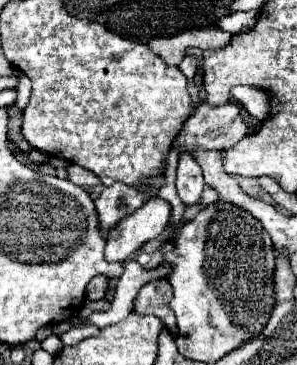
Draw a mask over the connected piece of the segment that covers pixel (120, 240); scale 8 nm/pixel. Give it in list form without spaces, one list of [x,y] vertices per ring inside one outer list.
[[[162,198],[146,200],[134,214],[122,218],[106,238],[106,260],[124,262],[144,242],[156,238],[170,220],[170,204]]]

